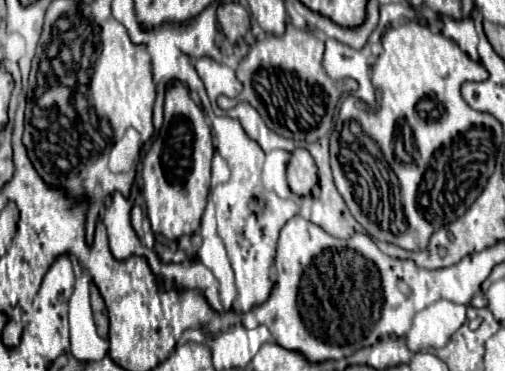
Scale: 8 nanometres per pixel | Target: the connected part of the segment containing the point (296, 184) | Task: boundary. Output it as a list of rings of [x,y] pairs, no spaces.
[[[294,149],[288,163],[288,185],[292,193],[304,197],[318,183],[316,163],[306,149]]]

